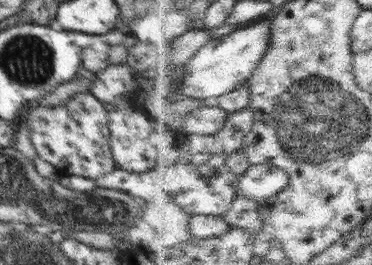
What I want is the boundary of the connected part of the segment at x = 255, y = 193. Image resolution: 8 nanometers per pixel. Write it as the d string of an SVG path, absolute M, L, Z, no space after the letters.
M270 163L253 165L241 180L244 197L262 204L290 187L290 173Z

